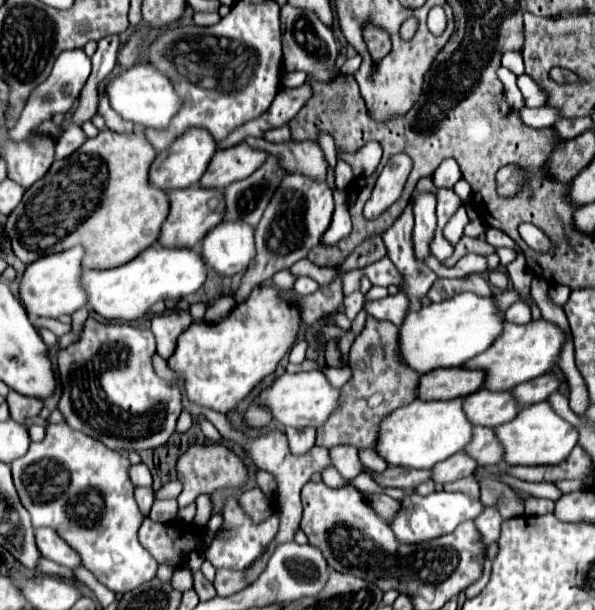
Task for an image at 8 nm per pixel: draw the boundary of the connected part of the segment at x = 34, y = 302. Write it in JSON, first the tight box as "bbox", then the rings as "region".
{"bbox":[20,246,88,318],"region":[[[74,246],[70,250],[42,256],[40,260],[26,266],[26,272],[20,280],[20,300],[26,306],[26,312],[32,316],[48,316],[58,318],[62,314],[72,314],[78,308],[84,308],[88,304],[86,290],[82,288],[82,258],[84,248]]]}

